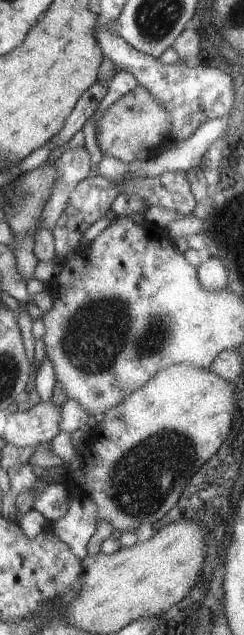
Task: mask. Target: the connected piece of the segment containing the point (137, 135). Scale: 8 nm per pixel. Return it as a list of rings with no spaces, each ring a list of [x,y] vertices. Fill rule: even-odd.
[[[136,85],[118,97],[104,111],[95,129],[95,138],[103,156],[114,157],[123,163],[147,160],[162,149],[170,129],[170,113],[144,87]]]

